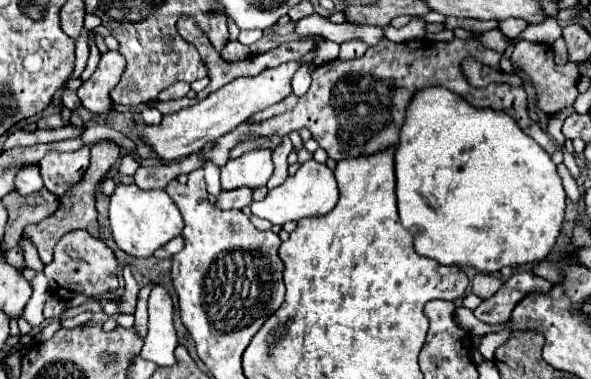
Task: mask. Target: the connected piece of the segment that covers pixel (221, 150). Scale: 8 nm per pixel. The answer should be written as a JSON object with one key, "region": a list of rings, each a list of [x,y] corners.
{"region":[[[381,39],[373,49],[367,49],[363,57],[353,61],[331,61],[325,65],[315,67],[311,73],[313,81],[309,91],[299,97],[295,109],[271,117],[257,125],[239,125],[229,135],[223,135],[211,151],[203,149],[203,155],[211,159],[215,165],[223,167],[227,161],[229,151],[245,137],[253,133],[261,133],[263,137],[269,135],[289,135],[293,131],[309,129],[313,139],[319,143],[321,149],[327,151],[329,159],[339,163],[339,159],[353,159],[353,157],[369,157],[373,153],[381,153],[389,147],[399,143],[399,127],[403,125],[403,113],[413,97],[415,91],[429,87],[429,85],[443,85],[453,93],[459,93],[467,99],[473,107],[491,107],[497,111],[505,111],[509,117],[517,121],[523,133],[535,139],[547,153],[555,153],[559,147],[557,143],[527,115],[527,93],[523,87],[513,87],[509,83],[489,83],[487,87],[471,87],[465,73],[463,61],[475,59],[491,69],[501,71],[499,61],[501,55],[485,49],[475,39],[453,39],[449,43],[437,43],[431,39],[409,41],[409,43],[393,43],[389,39]]]}

